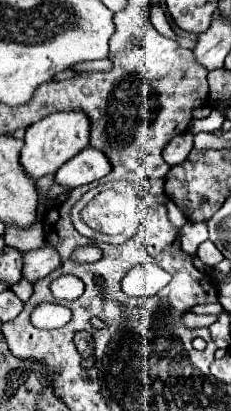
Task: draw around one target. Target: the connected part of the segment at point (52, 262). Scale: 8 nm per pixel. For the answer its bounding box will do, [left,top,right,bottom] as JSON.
[22,243,62,281]

